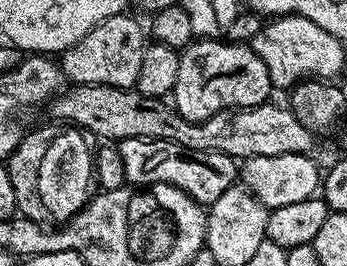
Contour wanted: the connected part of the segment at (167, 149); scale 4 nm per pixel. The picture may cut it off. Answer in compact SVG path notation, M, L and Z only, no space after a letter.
M132 137L120 142L119 148L123 155L125 180L130 186L174 185L175 188L185 192L188 197L194 197L200 205L206 207L212 205L215 199L219 199L219 195L223 195L223 191L230 189L239 177L238 162L219 151L195 151L182 145L176 145L174 141L154 141L148 137Z

